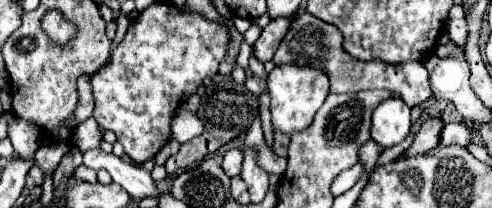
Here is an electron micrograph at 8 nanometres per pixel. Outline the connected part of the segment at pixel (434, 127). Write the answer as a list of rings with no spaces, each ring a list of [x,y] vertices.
[[[430,117],[428,121],[424,121],[424,125],[420,127],[412,147],[404,153],[404,155],[414,155],[414,153],[426,153],[432,147],[436,147],[440,143],[440,133],[442,133],[442,119],[440,117]]]

